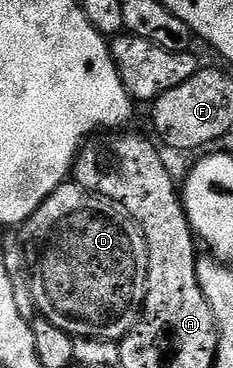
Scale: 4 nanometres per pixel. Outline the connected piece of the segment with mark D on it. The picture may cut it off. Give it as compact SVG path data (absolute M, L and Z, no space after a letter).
M65 182L60 187L55 188L42 202L42 206L38 206L36 213L22 225L22 237L25 245L36 244L37 250L40 251L37 256L34 256L31 275L33 301L36 303L37 313L43 319L54 322L54 326L58 326L58 330L66 330L66 334L70 334L74 338L94 336L102 340L115 340L117 342L136 325L137 320L140 319L140 310L144 307L144 299L148 289L148 243L142 230L119 204L115 204L110 198L99 196L96 192L86 190L80 184Z

